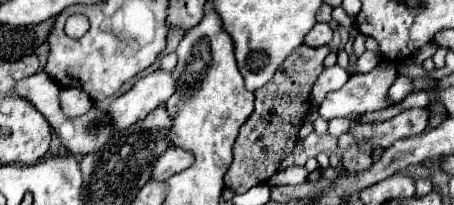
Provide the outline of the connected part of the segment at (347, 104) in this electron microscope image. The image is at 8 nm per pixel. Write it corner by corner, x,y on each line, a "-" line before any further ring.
377,66
375,70
371,70
369,74
355,74
347,80
347,84
337,90
337,92
329,92
325,96
325,100
319,104
319,116
325,120
333,120
333,118
347,118
351,114
365,114
365,112
375,112
387,106
387,90
393,84
393,74
395,74
395,66

